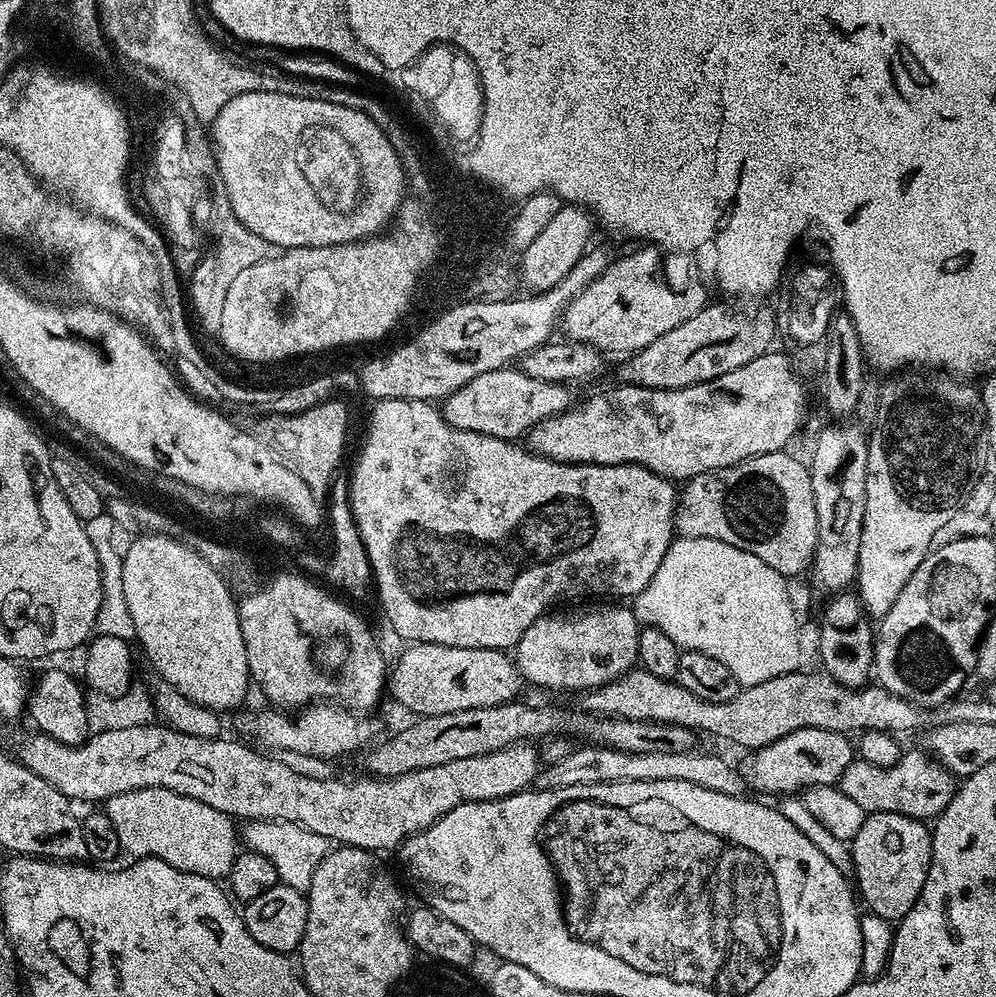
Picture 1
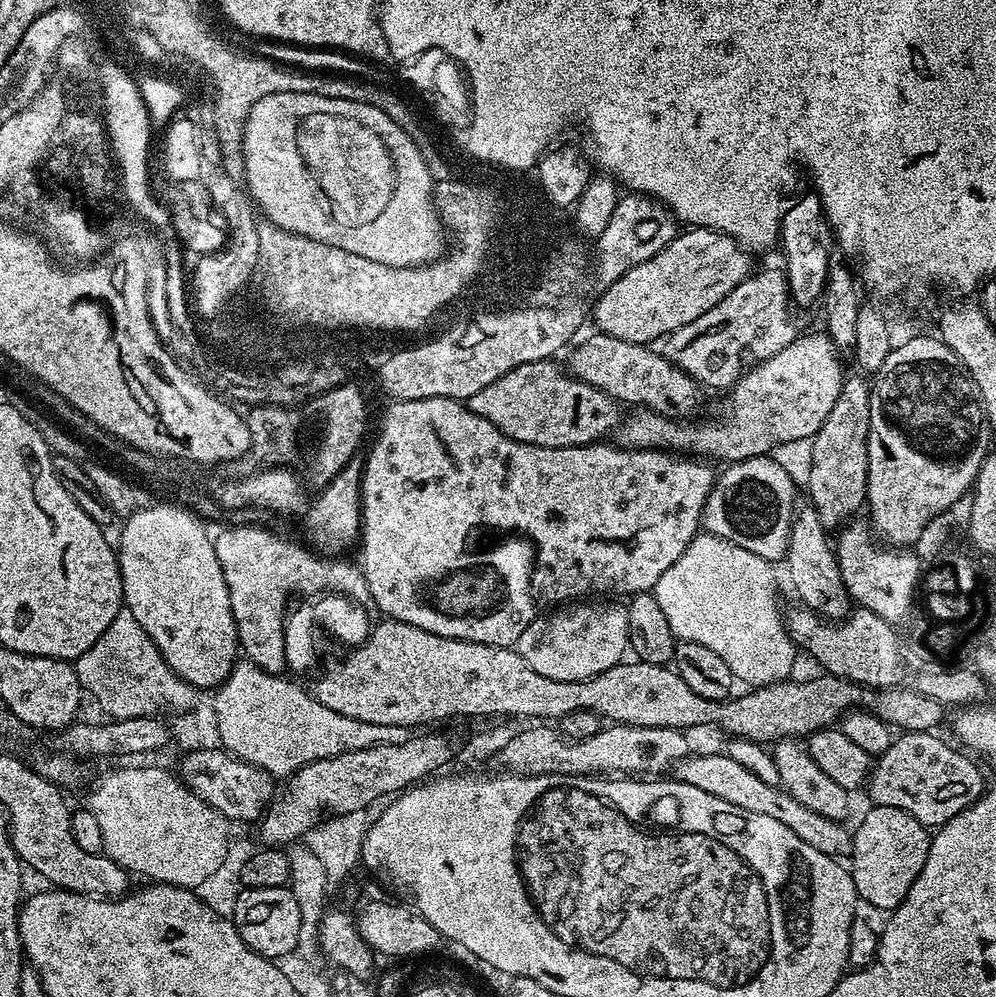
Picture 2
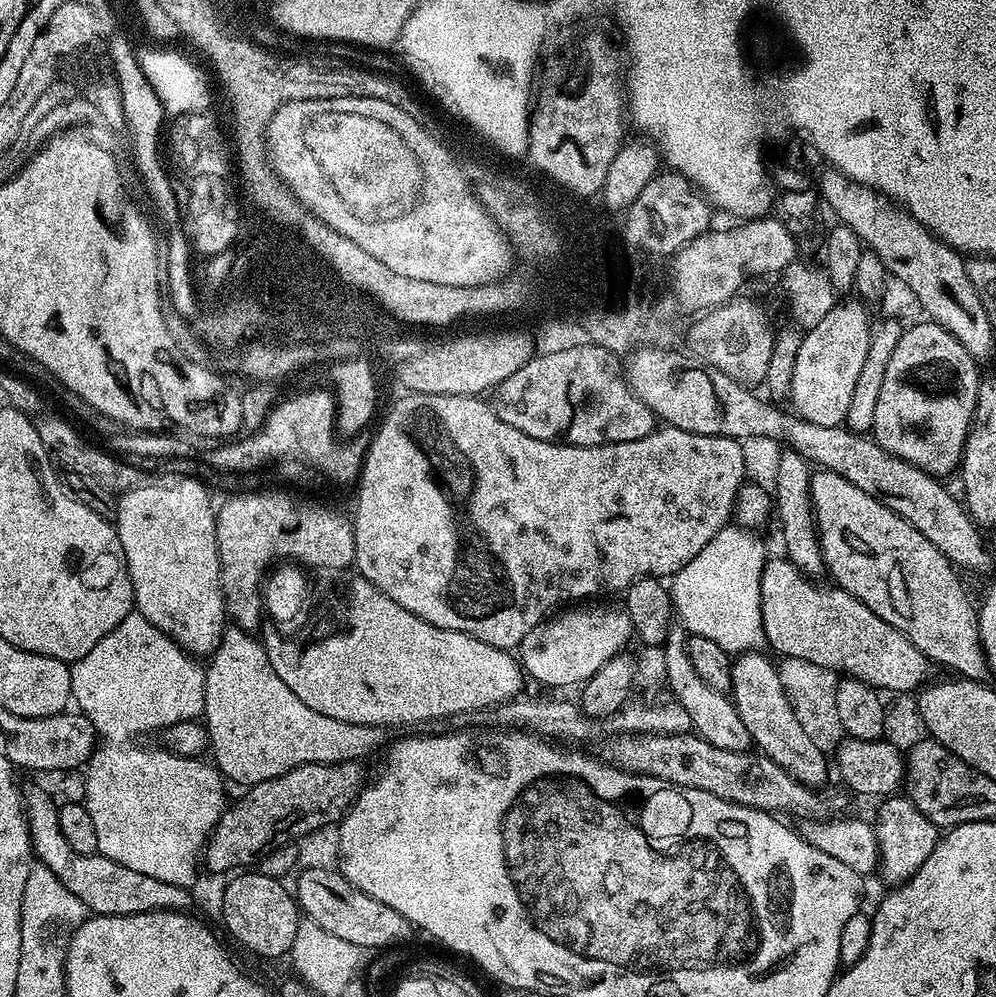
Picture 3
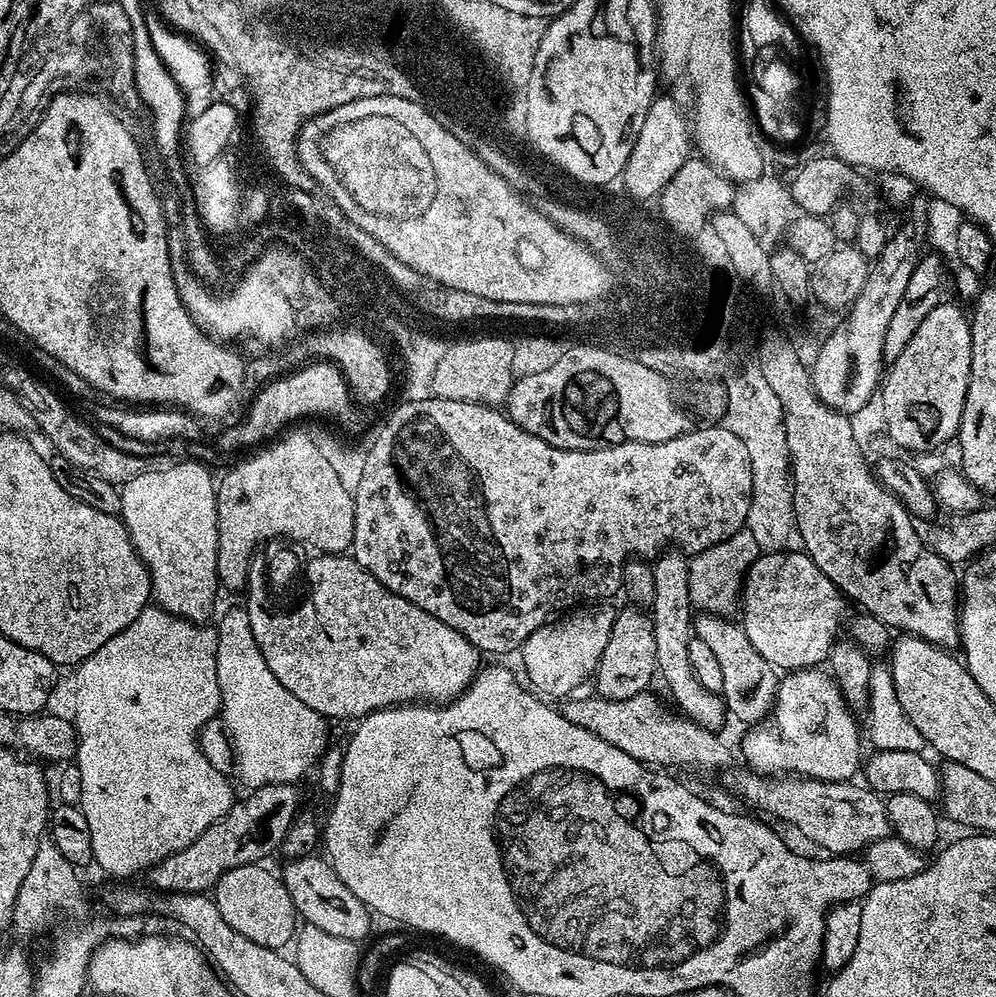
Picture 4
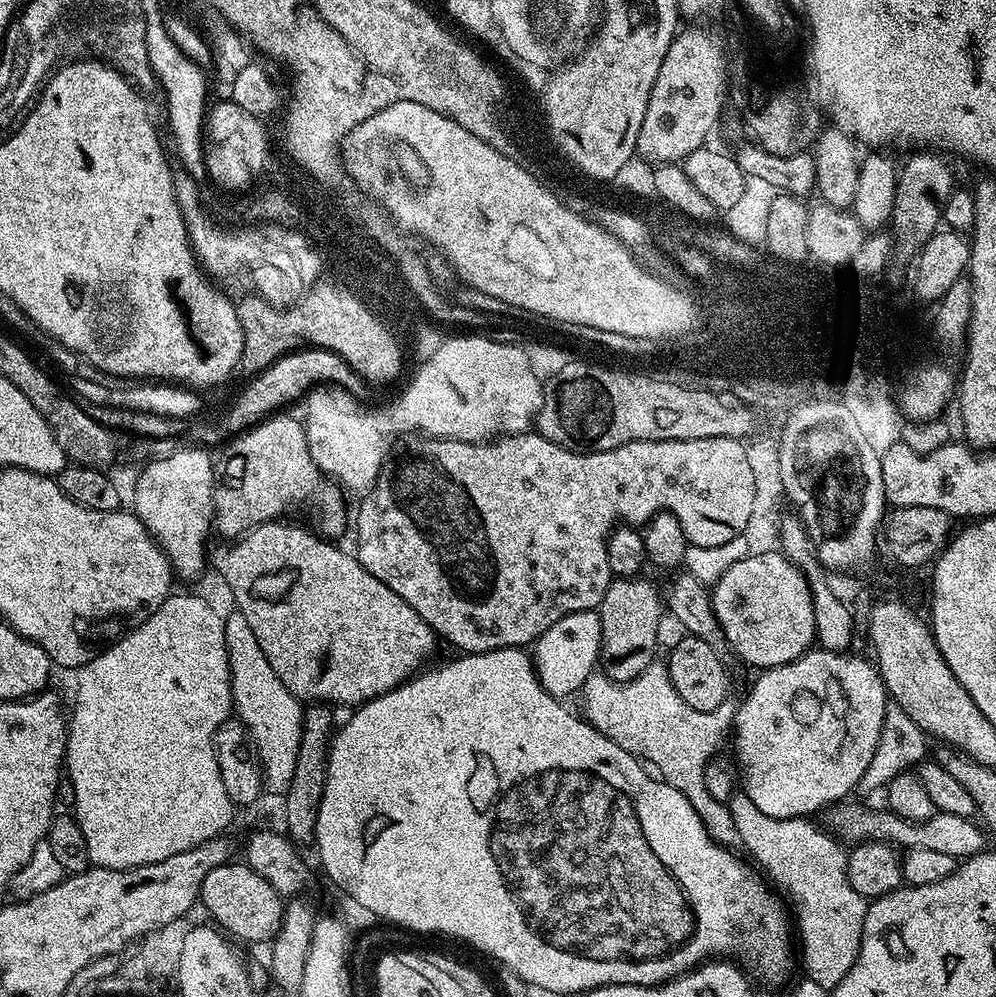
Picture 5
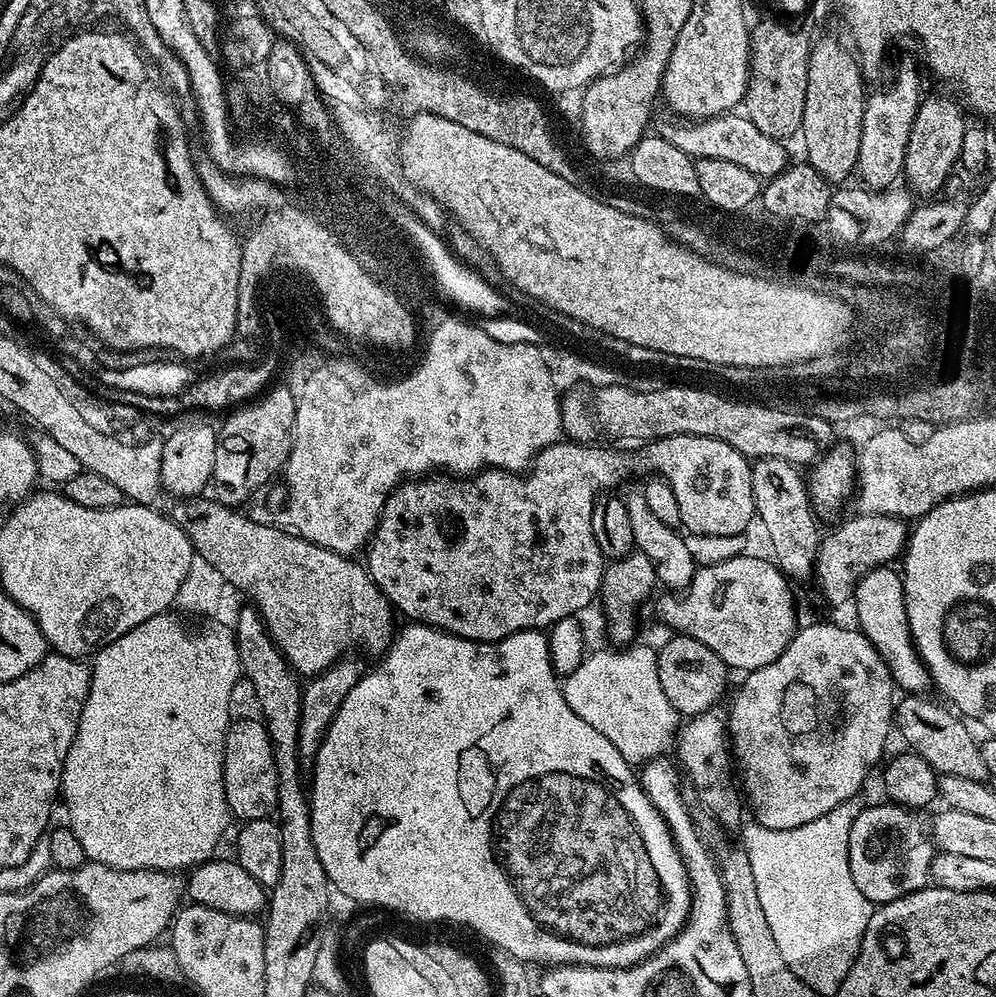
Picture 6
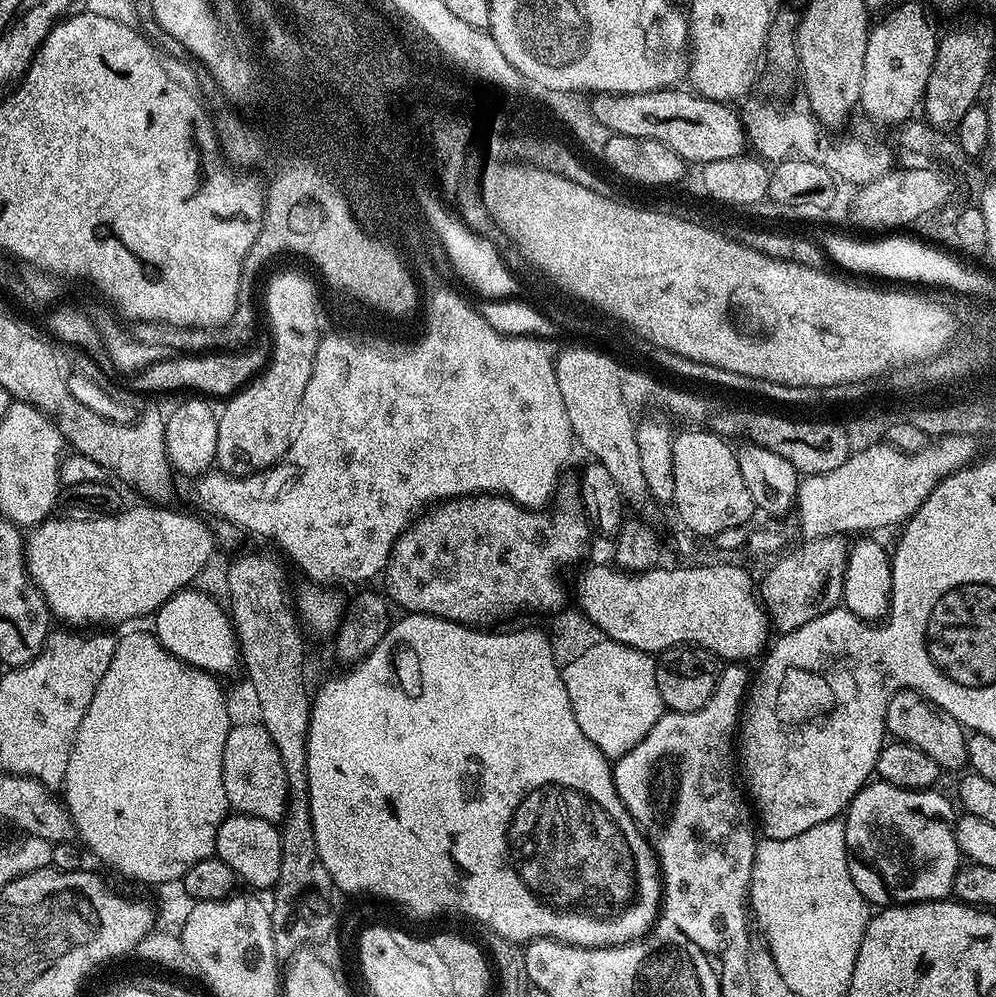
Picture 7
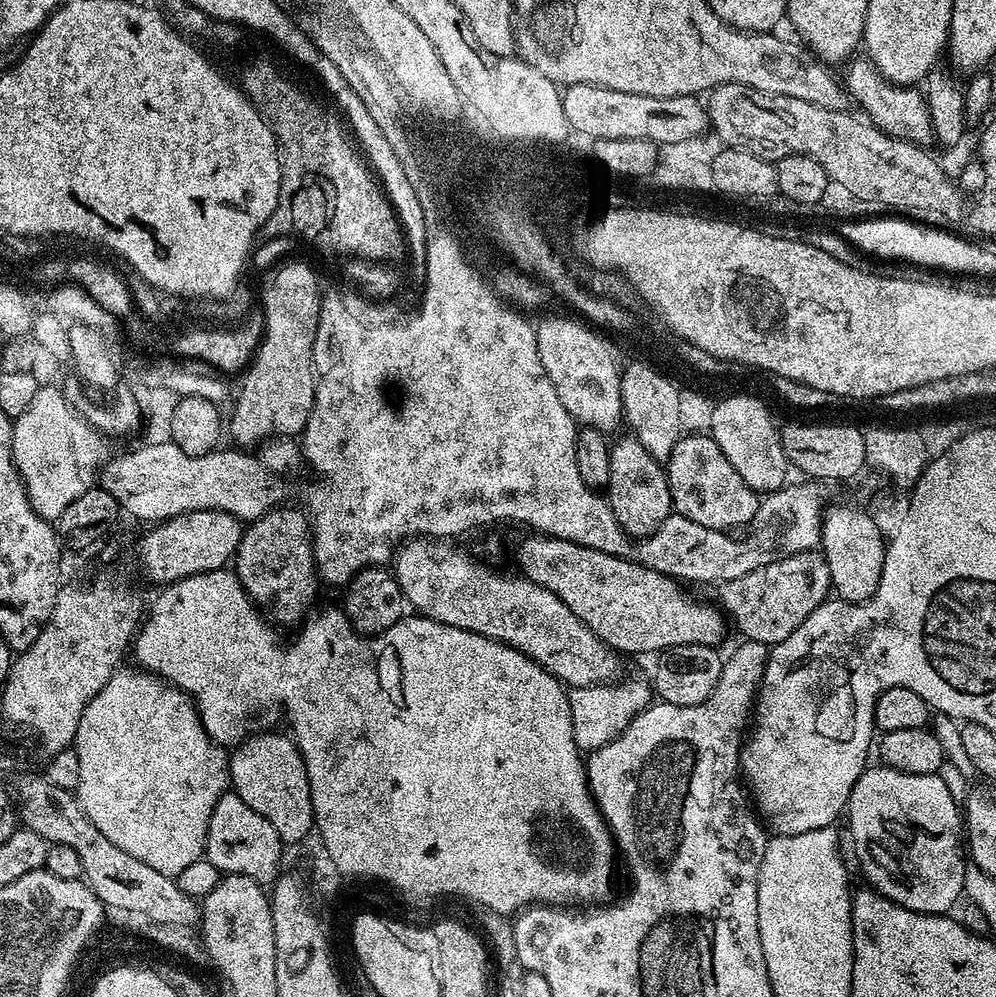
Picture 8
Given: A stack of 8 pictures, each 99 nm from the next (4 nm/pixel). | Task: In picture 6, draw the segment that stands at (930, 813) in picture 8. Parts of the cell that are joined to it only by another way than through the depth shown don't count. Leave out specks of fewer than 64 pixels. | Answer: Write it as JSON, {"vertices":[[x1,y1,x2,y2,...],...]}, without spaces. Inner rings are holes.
{"vertices":[[883,802,866,806,854,826,850,826,848,861,858,890,870,898,873,906,889,904,911,892,929,887,930,866,934,845,929,829,919,820,915,811,898,804]]}

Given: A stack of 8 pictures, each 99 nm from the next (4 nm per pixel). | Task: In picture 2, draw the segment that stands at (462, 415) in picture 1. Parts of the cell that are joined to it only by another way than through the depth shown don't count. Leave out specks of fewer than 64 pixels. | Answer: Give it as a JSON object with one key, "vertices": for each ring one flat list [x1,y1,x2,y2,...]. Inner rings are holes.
{"vertices":[[552,358,539,360,502,374,502,378,490,382,490,386,482,386,478,394,466,401,469,410,486,418,486,422,498,426,498,430,502,430,502,434,506,434,511,440,533,444,539,448,583,448,586,444,603,441,607,437,604,435,608,431,609,435,620,424,621,405,602,390,574,378,561,365,560,369,556,362]]}

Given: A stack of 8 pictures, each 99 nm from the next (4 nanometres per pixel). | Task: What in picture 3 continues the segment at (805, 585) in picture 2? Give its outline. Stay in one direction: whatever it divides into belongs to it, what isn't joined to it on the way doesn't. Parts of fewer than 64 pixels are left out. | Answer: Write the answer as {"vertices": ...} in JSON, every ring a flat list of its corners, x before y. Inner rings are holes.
{"vertices":[[791,450,781,451,776,461,774,483,774,512,780,515,778,530,786,540,785,557,796,569,809,578,825,575,824,555,820,545,820,534,816,530,816,514,812,506,812,477,809,461]]}

